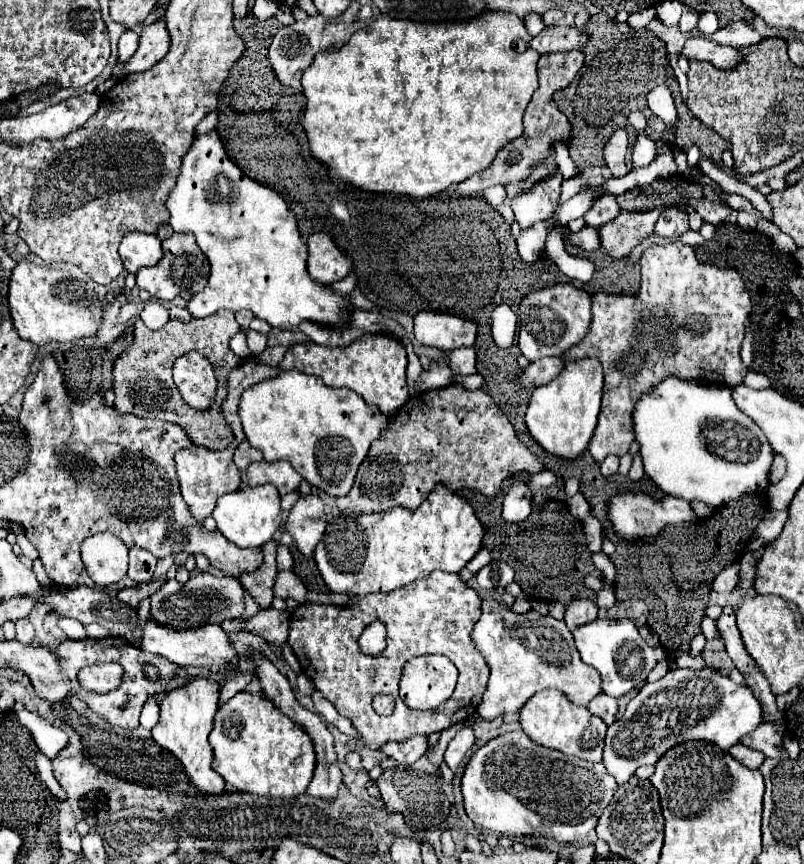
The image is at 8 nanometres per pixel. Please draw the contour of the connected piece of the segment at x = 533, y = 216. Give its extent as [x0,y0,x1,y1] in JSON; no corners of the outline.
[513,174,561,226]

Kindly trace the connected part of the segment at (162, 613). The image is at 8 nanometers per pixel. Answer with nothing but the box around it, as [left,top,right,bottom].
[151,572,243,628]

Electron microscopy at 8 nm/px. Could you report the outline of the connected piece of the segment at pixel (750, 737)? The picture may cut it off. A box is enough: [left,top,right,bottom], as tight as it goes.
[741,722,783,758]

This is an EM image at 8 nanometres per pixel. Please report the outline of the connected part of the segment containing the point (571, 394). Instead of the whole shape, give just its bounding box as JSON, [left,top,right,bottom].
[525,358,603,460]

